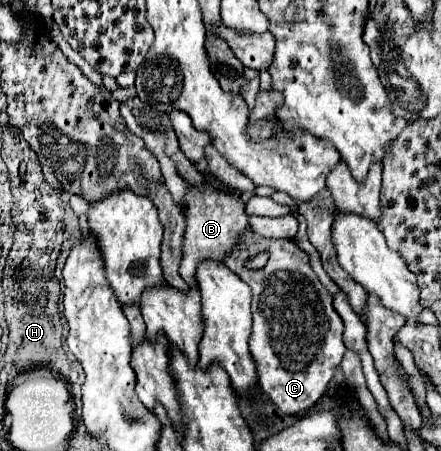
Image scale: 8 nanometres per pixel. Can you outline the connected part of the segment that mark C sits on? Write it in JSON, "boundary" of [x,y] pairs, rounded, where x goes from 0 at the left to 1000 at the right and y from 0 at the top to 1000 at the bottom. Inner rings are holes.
{"boundary":[[[560,514],[551,545],[510,576],[510,590],[546,612],[574,643],[574,741],[565,767],[583,803],[592,865],[610,874],[637,914],[692,914],[737,874],[782,785],[782,723],[755,683],[755,661],[710,608],[696,559],[687,559],[669,532],[610,532]],[[592,559],[610,559],[601,594],[560,594],[556,581]]]}

